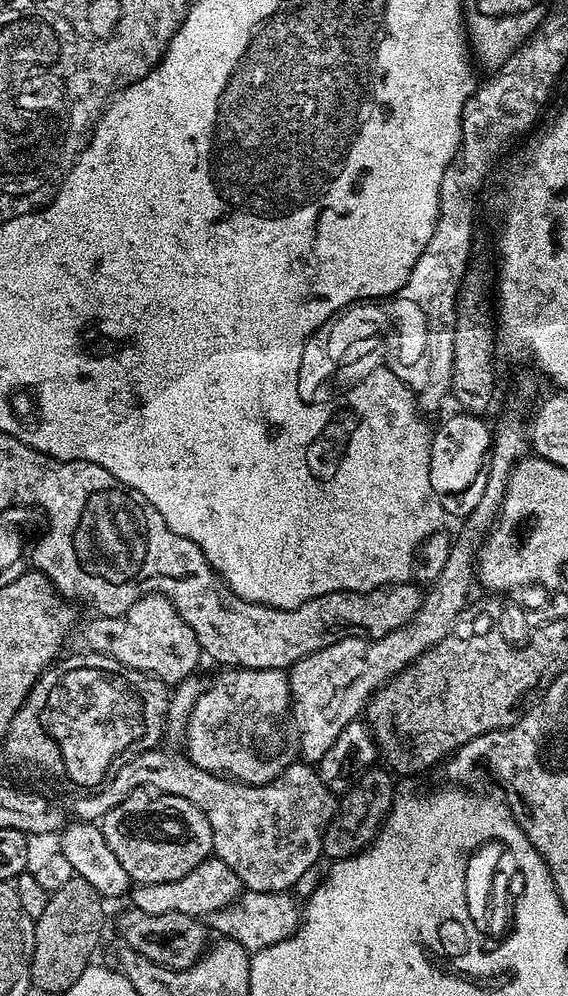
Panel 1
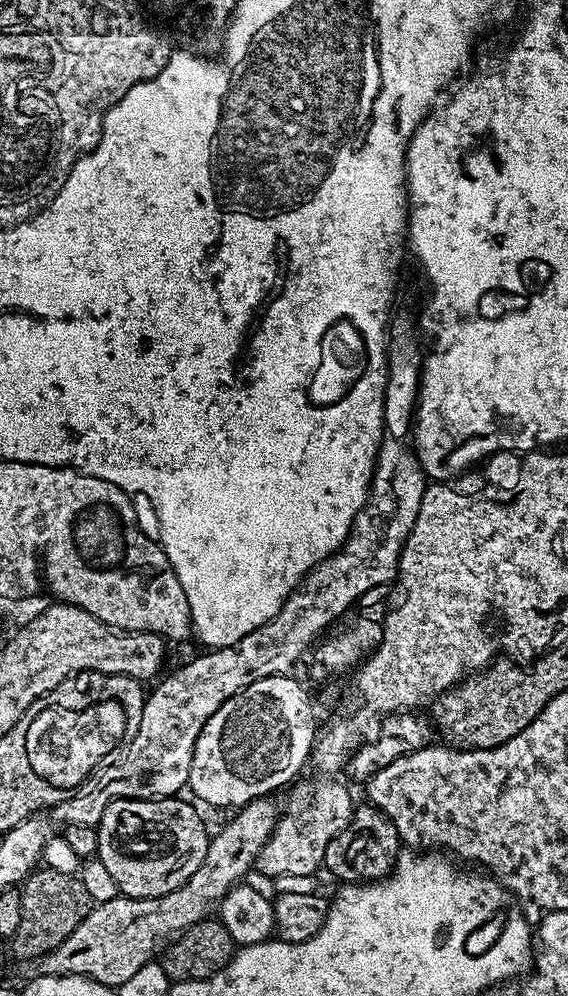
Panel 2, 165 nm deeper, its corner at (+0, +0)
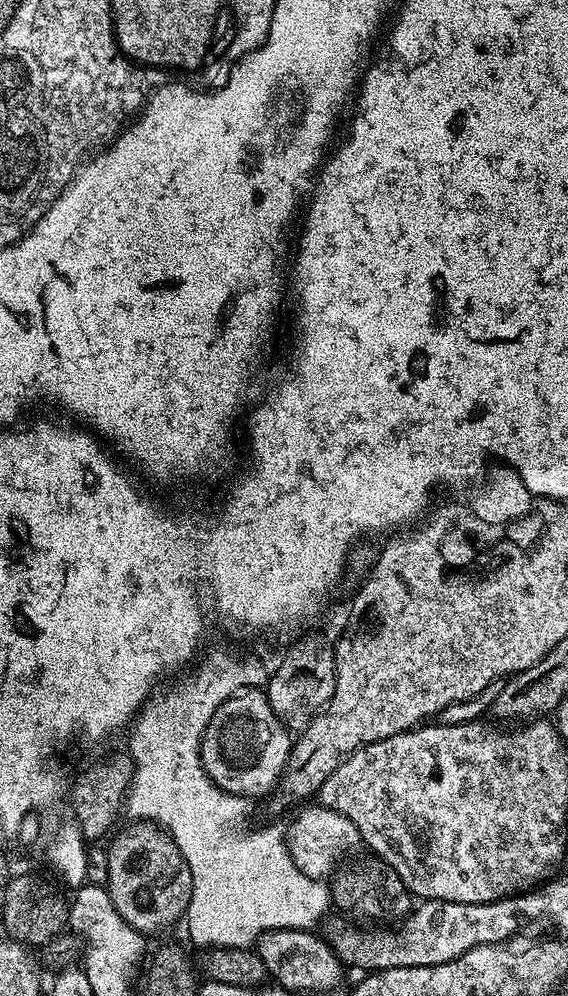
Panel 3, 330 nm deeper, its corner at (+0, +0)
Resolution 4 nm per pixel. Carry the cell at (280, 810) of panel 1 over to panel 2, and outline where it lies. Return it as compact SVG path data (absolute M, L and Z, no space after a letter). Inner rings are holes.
M336 778L316 779L320 780L301 779L291 785L288 805L283 805L280 819L276 821L276 829L255 862L255 867L261 868L269 878L319 873L326 846L352 821L354 803L352 804L351 794Z

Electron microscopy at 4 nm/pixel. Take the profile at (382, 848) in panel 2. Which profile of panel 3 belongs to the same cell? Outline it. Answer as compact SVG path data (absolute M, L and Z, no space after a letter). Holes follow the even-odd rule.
M367 854L353 864L345 863L335 869L330 880L330 900L341 913L349 917L365 916L368 922L384 922L387 916L403 918L414 907L413 897L405 888L402 878L392 869L392 865L375 854ZM348 864L348 865L347 865ZM345 867L345 868L344 868ZM336 876L336 877L335 877ZM333 879L333 880L332 880Z

